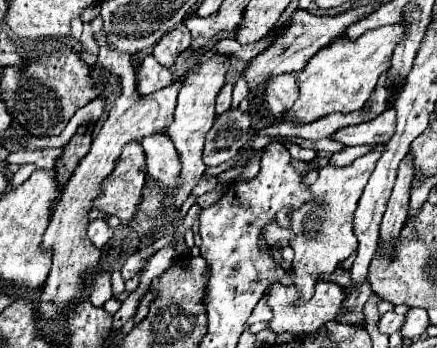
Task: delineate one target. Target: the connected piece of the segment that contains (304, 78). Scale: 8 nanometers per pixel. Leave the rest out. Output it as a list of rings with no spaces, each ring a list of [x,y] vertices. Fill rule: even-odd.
[[[396,23],[396,25],[386,25],[386,27],[366,31],[356,41],[350,41],[346,35],[338,37],[326,49],[320,49],[306,63],[306,67],[298,71],[296,75],[298,99],[286,111],[284,119],[298,125],[306,125],[330,113],[360,111],[368,101],[370,93],[374,91],[378,77],[386,69],[390,69],[392,51],[402,41],[402,37],[404,37],[404,25]]]

